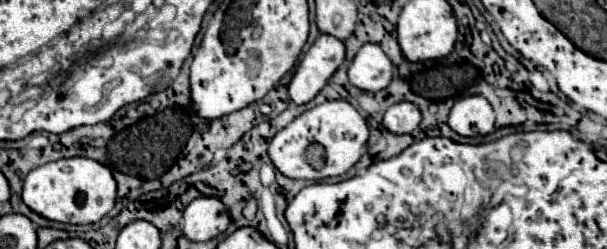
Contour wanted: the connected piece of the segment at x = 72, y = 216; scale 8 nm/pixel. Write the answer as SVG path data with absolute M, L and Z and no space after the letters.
M75 156L49 162L31 170L25 178L21 196L33 212L49 220L69 224L91 224L99 222L115 206L117 182L109 166L85 156Z

